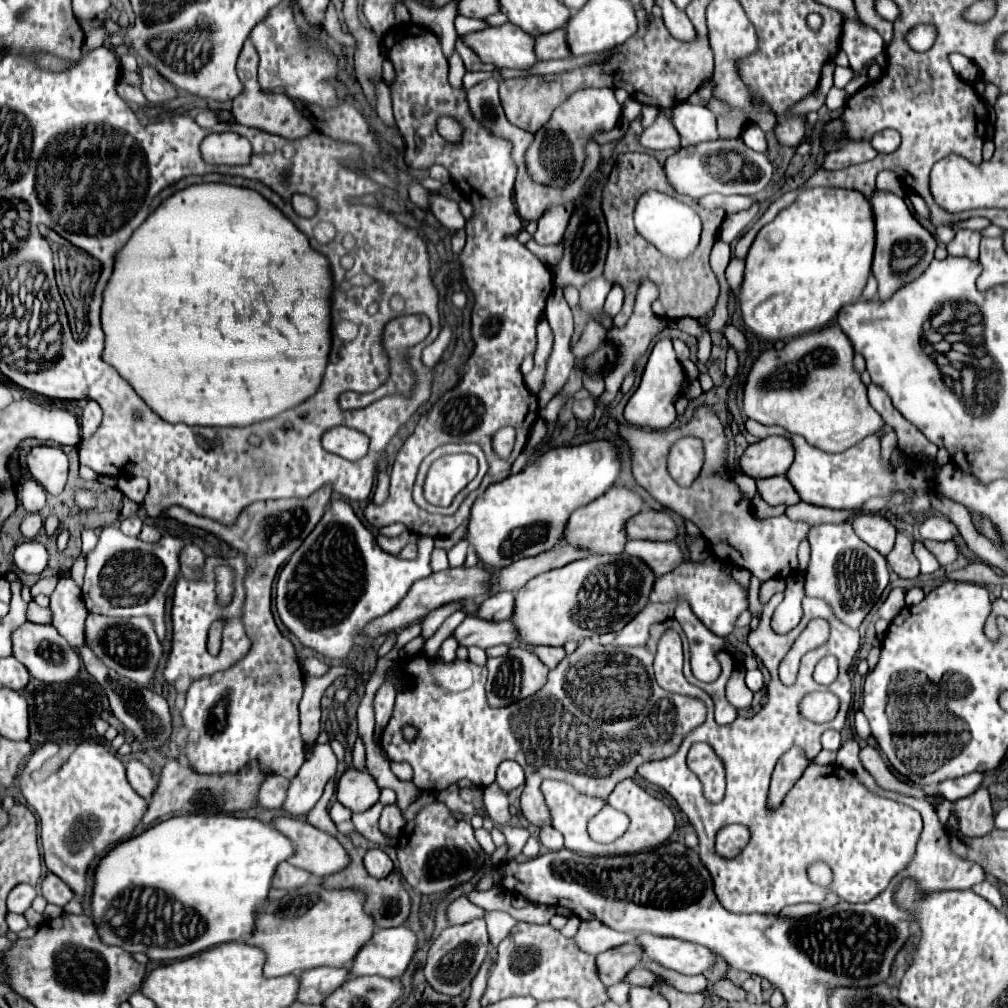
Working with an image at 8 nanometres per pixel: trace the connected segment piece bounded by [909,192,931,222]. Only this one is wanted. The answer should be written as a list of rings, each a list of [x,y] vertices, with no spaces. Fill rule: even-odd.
[[[909,192],[909,200],[911,200],[911,204],[913,204],[913,210],[915,210],[915,214],[917,214],[921,220],[927,220],[927,222],[931,222],[931,218],[929,218],[929,208],[927,208],[925,200],[923,200],[921,196],[917,196],[915,192]]]

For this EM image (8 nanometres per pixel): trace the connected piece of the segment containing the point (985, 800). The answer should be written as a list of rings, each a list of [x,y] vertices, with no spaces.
[[[979,788],[975,794],[961,798],[953,804],[955,814],[959,816],[961,834],[969,838],[979,838],[993,830],[993,810],[987,788]]]

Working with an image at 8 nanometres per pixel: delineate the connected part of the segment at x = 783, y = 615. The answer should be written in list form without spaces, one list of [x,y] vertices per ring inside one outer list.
[[[795,574],[787,578],[784,598],[772,617],[771,626],[775,632],[786,634],[799,624],[803,616],[801,600],[803,600],[803,576]]]

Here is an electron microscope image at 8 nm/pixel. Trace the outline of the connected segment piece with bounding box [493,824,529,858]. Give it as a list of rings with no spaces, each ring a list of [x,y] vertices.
[[[493,824],[495,828],[499,828],[505,838],[507,838],[507,844],[511,846],[511,850],[507,852],[507,858],[517,858],[529,838],[529,830],[527,828],[517,828],[517,826],[501,826],[501,824]]]

